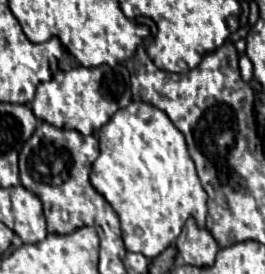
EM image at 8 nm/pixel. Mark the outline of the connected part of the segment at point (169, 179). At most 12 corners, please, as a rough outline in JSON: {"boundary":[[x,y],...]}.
{"boundary":[[147,102],[97,132],[91,184],[129,252],[157,258],[207,194]]}

